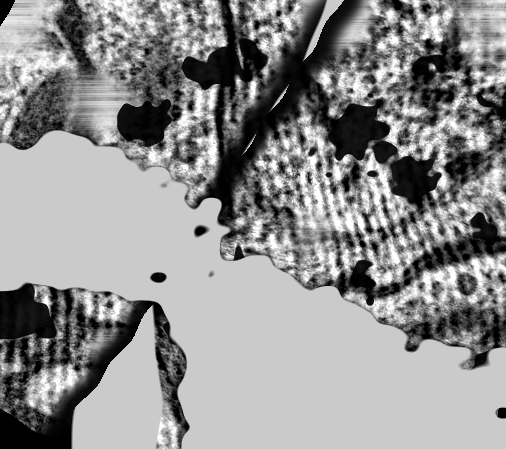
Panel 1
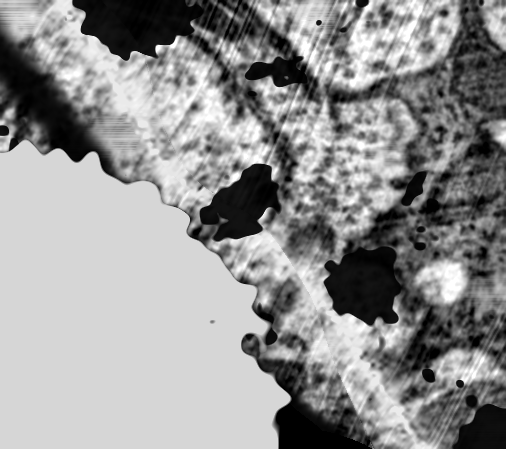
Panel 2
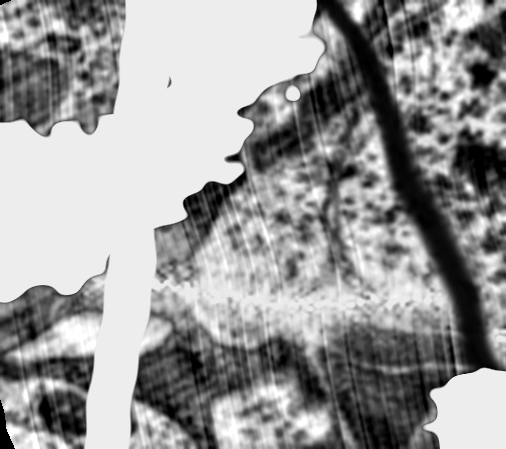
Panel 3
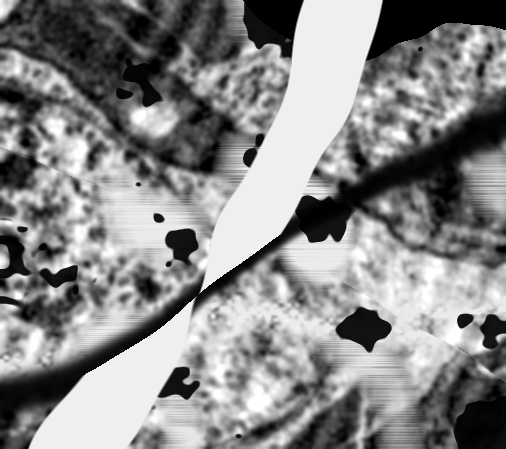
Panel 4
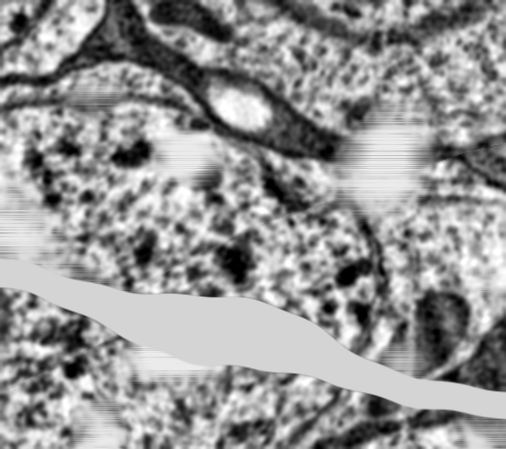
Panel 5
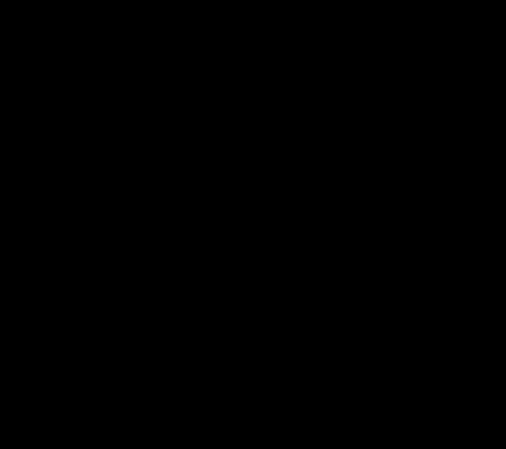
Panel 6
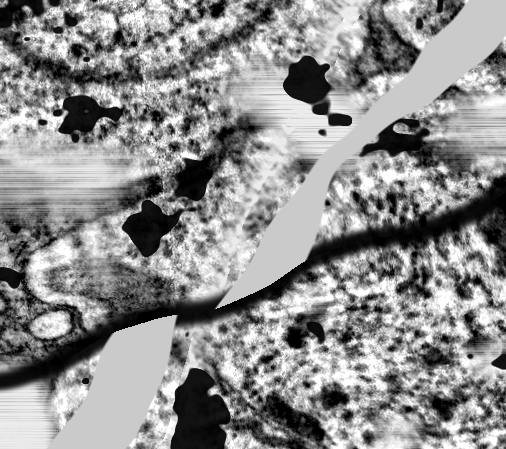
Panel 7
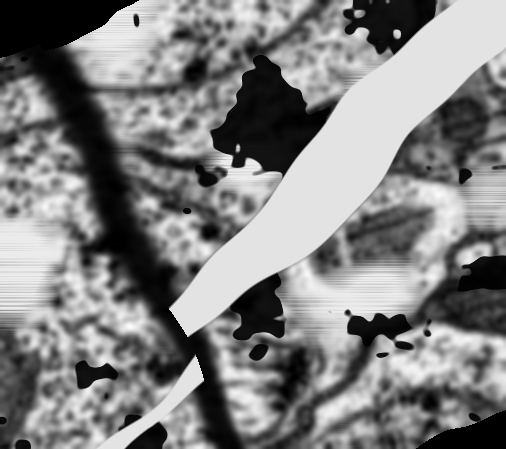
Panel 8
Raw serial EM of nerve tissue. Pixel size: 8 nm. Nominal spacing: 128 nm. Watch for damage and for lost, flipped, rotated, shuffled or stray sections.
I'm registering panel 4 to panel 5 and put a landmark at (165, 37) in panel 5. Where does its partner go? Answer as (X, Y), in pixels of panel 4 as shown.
(81, 30)

